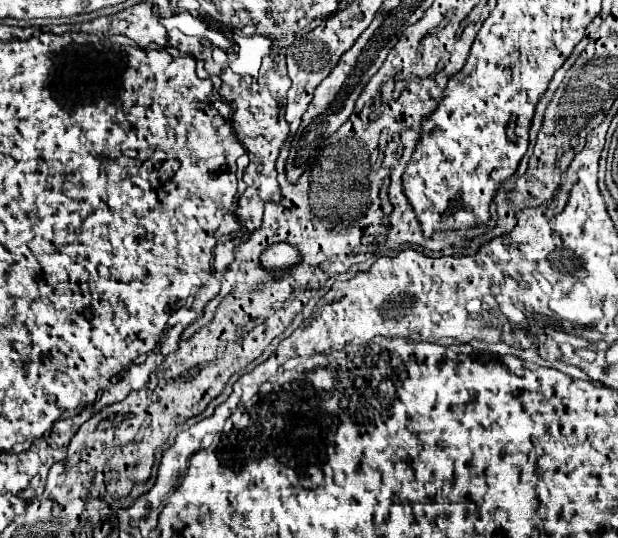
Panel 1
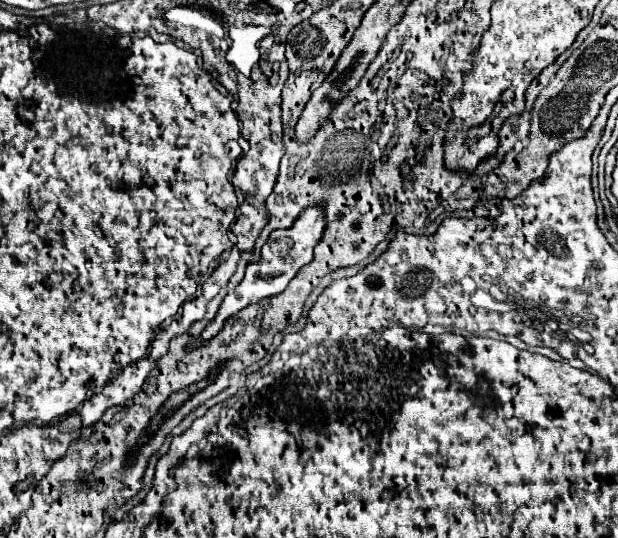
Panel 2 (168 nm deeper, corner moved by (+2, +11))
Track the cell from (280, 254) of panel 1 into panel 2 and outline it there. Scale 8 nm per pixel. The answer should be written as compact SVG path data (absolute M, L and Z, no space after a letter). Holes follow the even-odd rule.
M308 207L300 213L300 217L294 221L292 227L288 229L280 229L280 231L272 231L270 239L266 241L266 245L262 247L262 257L258 263L250 263L248 269L246 269L246 275L242 279L242 283L228 291L228 295L224 297L220 309L218 309L218 315L206 325L206 329L202 331L200 339L202 343L214 339L226 325L226 321L230 317L234 317L240 309L252 305L252 303L258 303L262 299L268 299L268 297L274 297L276 293L282 293L288 283L292 281L292 277L296 277L296 273L308 265L312 261L312 253L314 253L314 247L322 241L322 233L326 229L326 213L322 207Z

